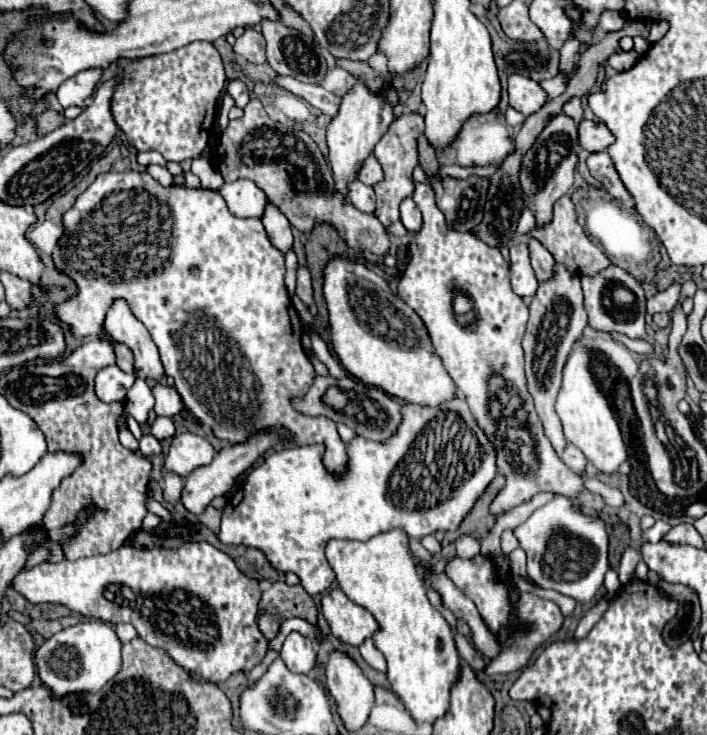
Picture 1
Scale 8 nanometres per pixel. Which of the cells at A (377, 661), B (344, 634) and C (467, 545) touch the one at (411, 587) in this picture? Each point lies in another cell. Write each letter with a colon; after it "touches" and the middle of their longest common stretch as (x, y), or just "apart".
A: touches (380, 652)
B: touches (364, 608)
C: apart

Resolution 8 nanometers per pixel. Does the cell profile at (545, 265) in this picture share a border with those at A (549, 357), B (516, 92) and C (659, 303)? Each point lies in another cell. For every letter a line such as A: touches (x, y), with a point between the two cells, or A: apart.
A: touches (553, 274)
B: apart
C: apart

